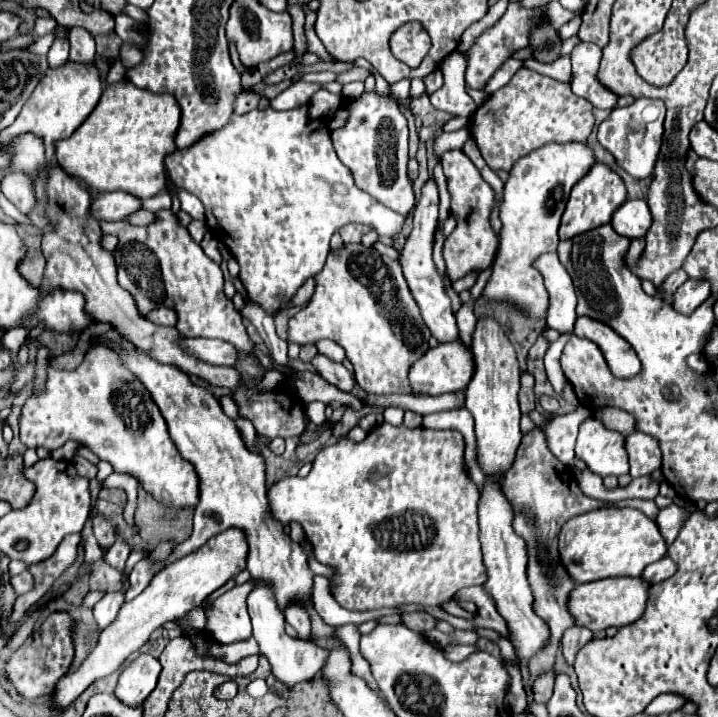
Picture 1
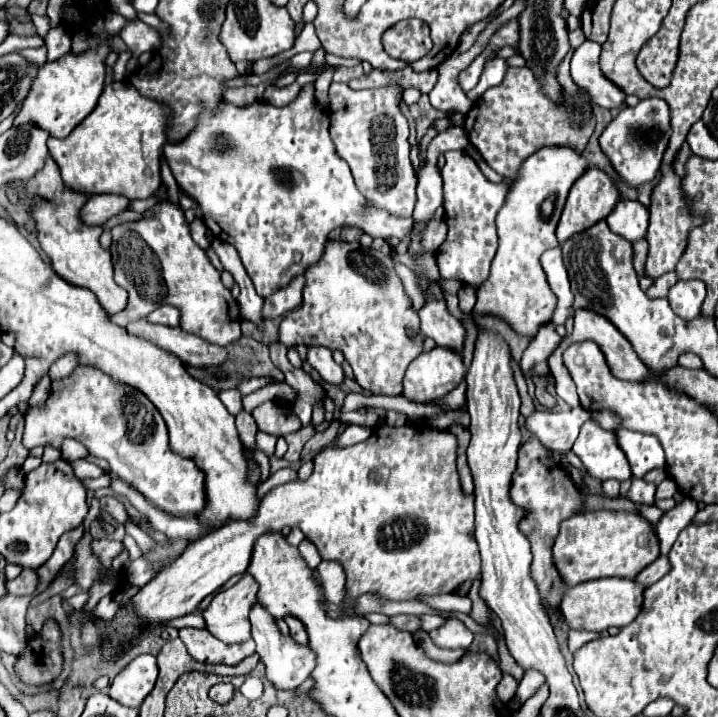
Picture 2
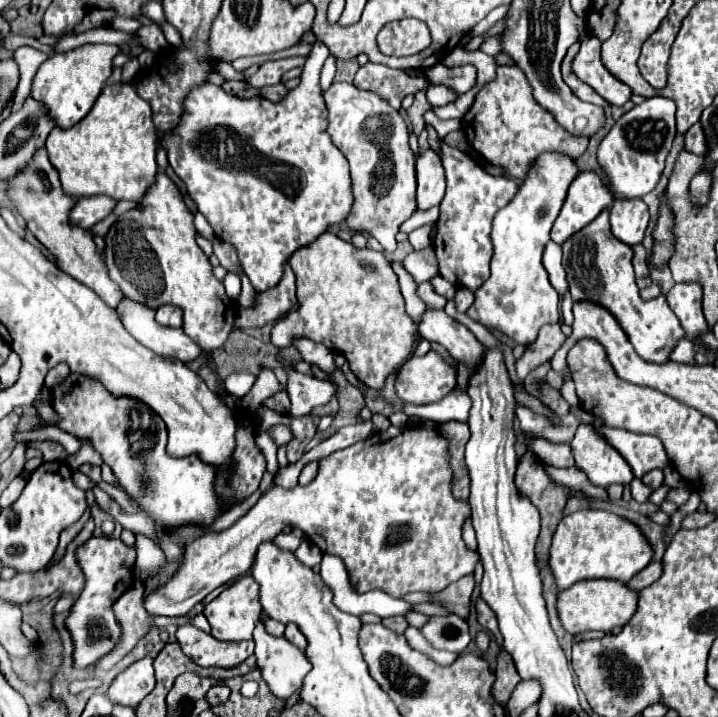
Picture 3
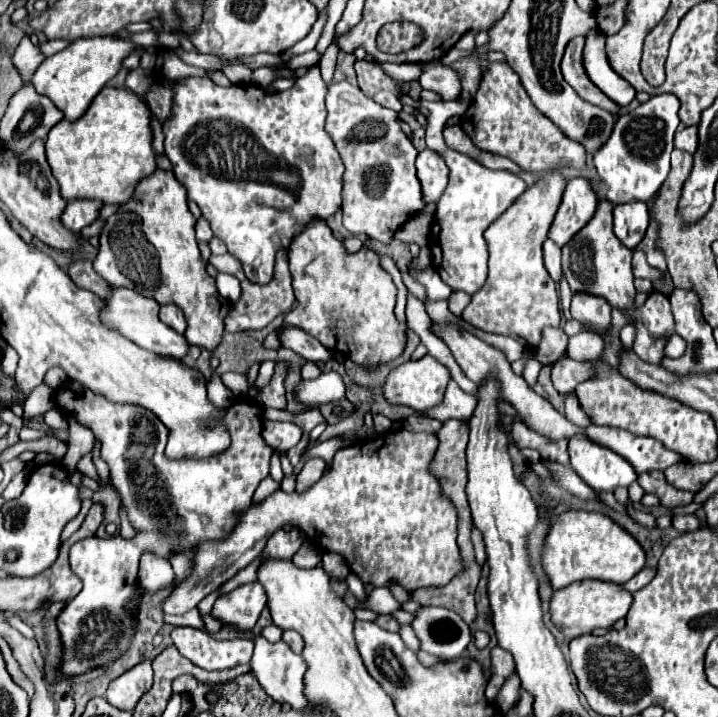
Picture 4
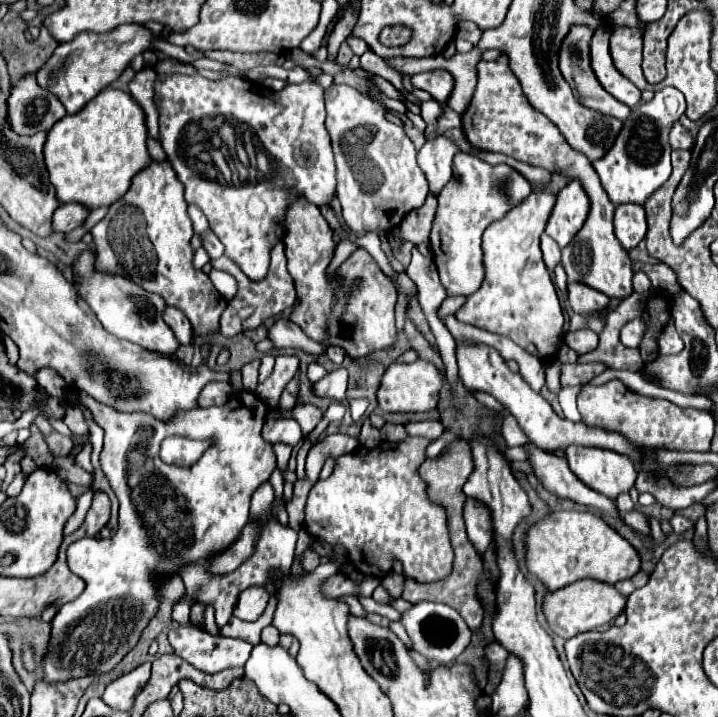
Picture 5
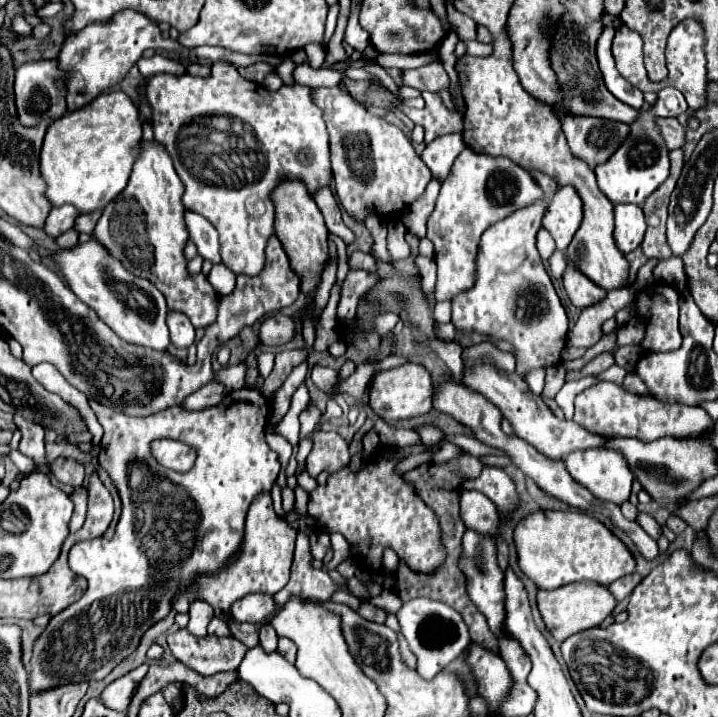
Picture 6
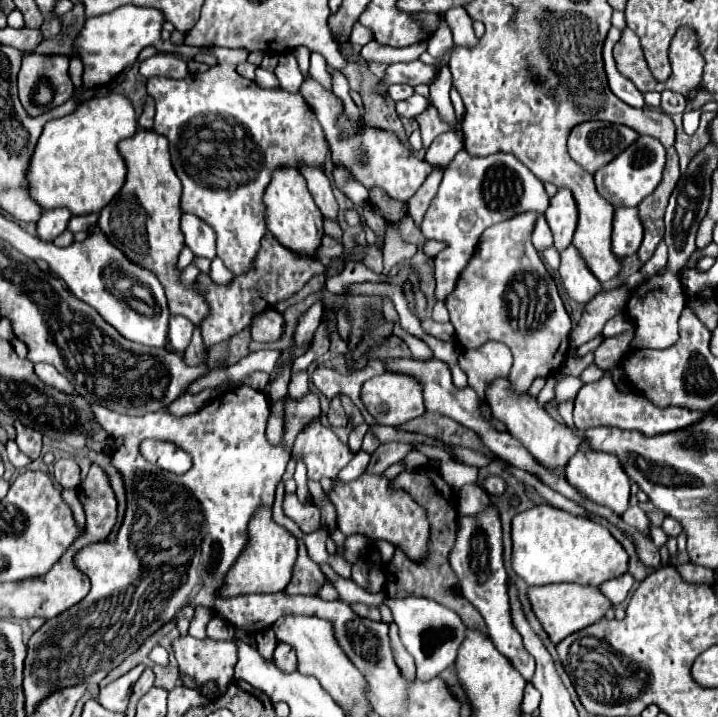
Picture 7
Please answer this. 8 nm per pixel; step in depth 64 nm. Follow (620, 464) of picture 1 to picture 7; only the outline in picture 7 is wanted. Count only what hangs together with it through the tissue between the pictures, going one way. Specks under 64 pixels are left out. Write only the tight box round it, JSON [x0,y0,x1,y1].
[564,450,630,514]

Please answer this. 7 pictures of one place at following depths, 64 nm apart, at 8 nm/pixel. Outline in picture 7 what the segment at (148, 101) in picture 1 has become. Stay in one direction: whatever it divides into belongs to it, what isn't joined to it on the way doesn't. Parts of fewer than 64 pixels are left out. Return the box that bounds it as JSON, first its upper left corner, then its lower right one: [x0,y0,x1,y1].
[28,92,138,214]

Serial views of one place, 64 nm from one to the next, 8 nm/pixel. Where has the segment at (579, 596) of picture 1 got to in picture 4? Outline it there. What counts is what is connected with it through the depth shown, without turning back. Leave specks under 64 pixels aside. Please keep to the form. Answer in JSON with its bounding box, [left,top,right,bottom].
[550,580,632,638]

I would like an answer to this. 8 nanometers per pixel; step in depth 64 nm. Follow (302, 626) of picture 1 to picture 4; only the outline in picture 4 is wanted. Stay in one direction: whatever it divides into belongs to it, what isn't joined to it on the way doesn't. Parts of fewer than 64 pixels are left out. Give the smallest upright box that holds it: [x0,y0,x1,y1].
[282,630,304,654]

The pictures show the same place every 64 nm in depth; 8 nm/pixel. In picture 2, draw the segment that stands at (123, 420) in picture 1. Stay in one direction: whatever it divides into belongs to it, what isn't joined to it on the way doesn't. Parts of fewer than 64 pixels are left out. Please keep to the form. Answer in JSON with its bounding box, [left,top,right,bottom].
[22,366,206,516]

